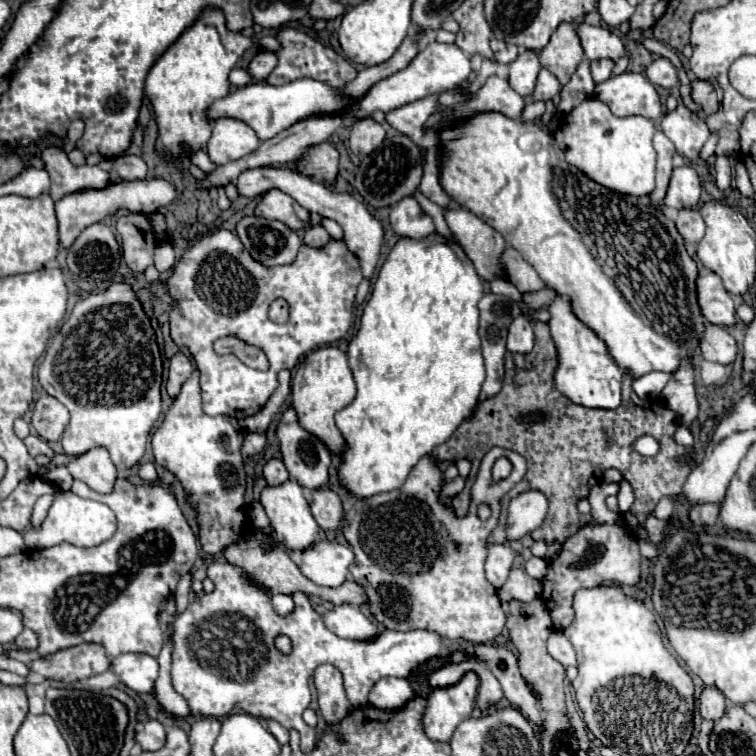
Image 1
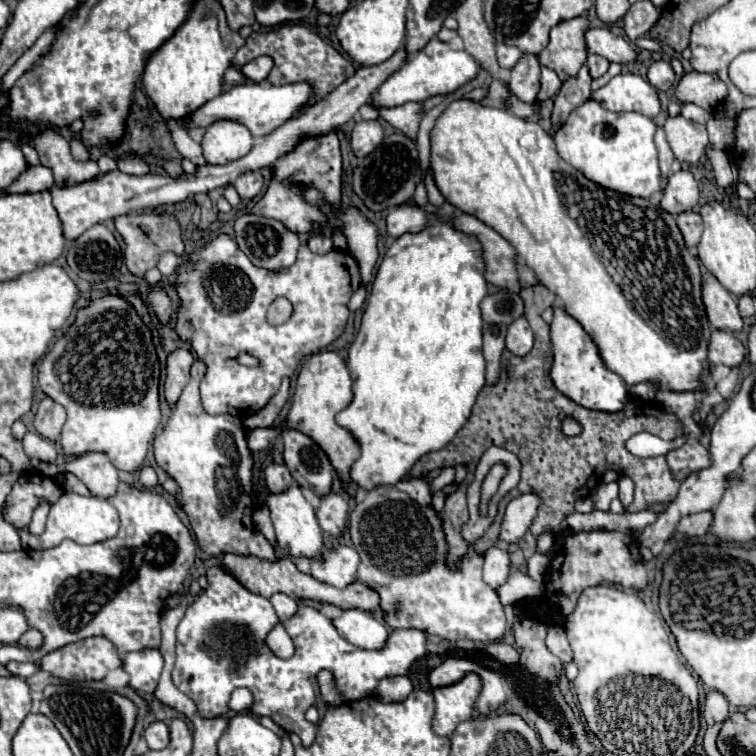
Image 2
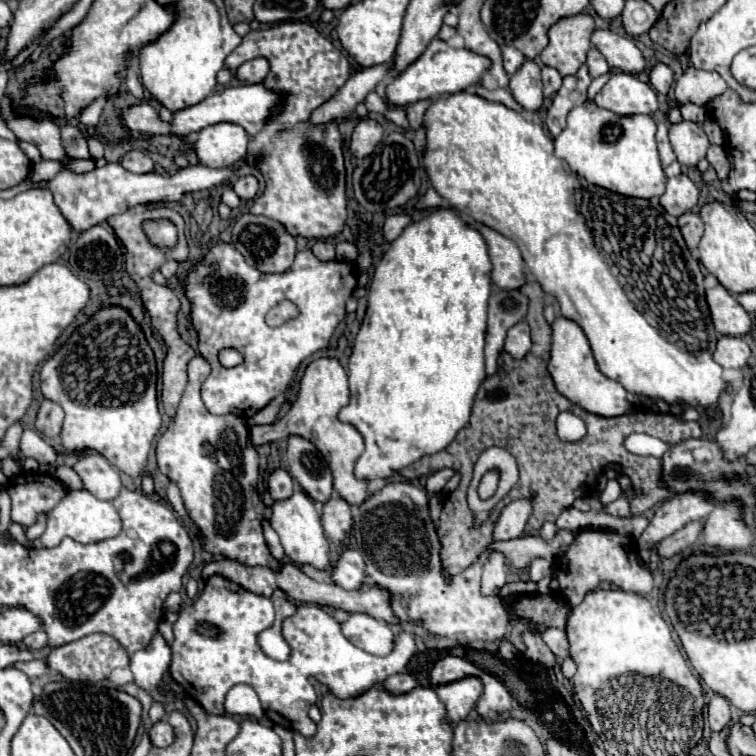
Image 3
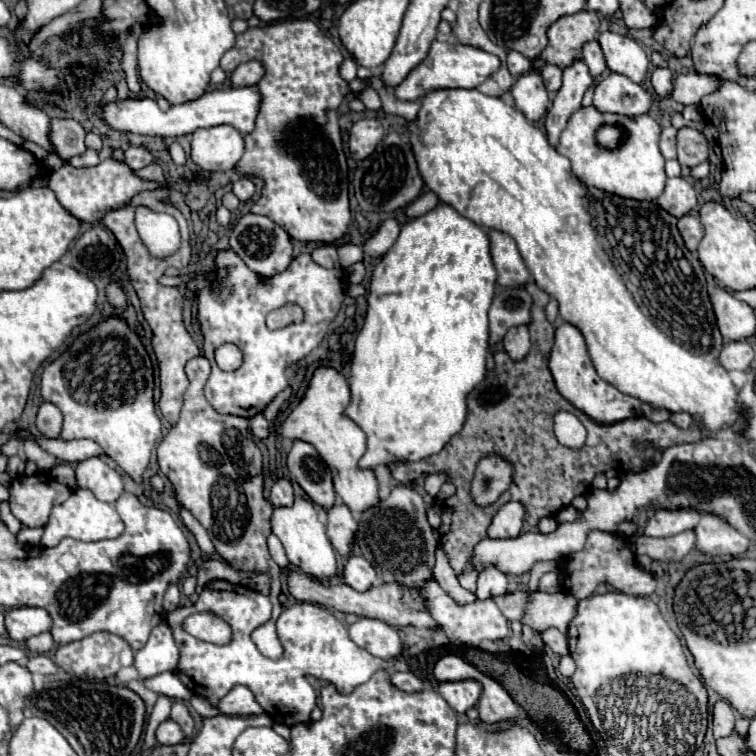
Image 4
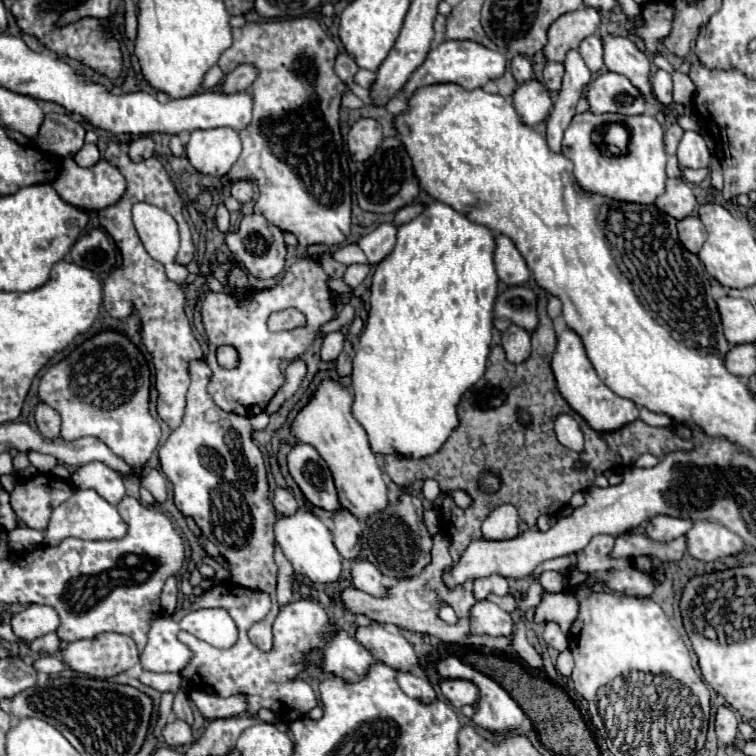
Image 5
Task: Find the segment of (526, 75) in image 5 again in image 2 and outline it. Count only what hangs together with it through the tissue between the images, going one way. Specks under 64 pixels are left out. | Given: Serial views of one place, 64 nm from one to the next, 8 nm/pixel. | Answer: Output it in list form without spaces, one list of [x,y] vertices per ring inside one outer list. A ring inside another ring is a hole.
[[[496,44],[496,56],[498,56],[498,64],[502,68],[512,68],[518,62],[518,58],[522,56],[522,52],[516,46]]]

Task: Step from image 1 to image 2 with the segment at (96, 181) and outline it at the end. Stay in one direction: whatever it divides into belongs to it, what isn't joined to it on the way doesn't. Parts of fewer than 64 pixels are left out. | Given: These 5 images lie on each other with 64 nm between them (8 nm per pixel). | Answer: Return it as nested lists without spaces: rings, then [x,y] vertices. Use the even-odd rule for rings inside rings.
[[[46,130],[38,138],[34,138],[32,146],[38,150],[42,166],[54,172],[54,184],[60,188],[76,186],[92,178],[98,178],[102,174],[98,164],[92,160],[86,162],[72,160],[70,144],[66,142],[64,136],[60,136],[54,130]]]

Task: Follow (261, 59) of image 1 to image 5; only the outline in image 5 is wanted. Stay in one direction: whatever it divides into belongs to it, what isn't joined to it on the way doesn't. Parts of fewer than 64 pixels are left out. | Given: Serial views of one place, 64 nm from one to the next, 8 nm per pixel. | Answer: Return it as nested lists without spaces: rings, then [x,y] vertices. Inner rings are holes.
[[[240,64],[224,78],[224,92],[248,92],[258,76],[258,68],[252,64]]]

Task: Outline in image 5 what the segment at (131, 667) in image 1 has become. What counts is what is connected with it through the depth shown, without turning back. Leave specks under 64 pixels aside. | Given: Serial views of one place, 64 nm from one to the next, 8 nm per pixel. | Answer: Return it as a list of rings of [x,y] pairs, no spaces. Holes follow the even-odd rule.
[[[160,616],[148,634],[148,644],[140,654],[142,670],[180,672],[188,664],[192,652],[176,638],[178,624],[170,616]]]

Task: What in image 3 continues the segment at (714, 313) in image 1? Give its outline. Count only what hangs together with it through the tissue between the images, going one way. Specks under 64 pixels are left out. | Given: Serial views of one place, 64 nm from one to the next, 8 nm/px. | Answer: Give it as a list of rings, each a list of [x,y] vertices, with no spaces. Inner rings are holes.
[[[716,284],[714,288],[706,290],[706,302],[710,308],[714,328],[720,334],[744,336],[750,330],[752,326],[750,316],[744,312],[744,308],[736,302],[736,298],[724,286]]]

